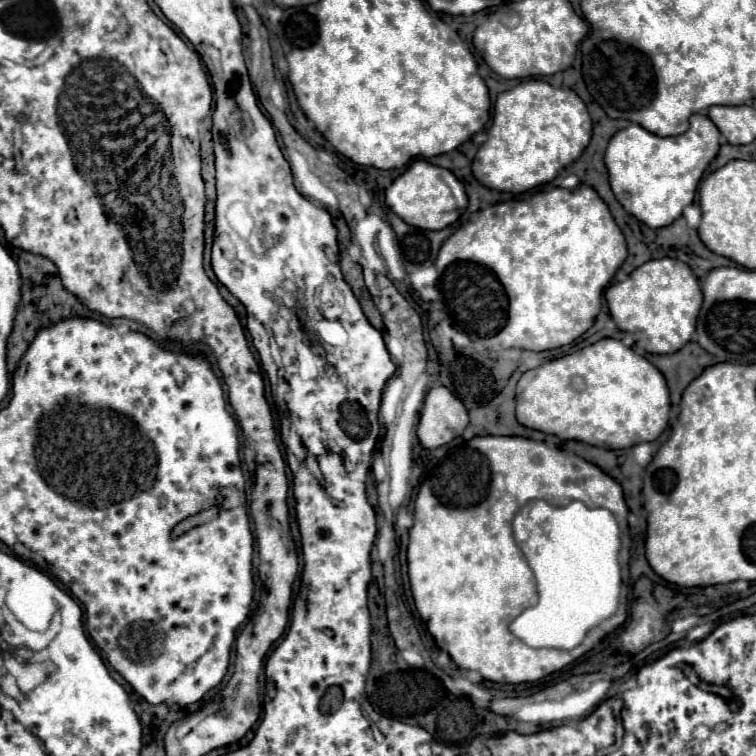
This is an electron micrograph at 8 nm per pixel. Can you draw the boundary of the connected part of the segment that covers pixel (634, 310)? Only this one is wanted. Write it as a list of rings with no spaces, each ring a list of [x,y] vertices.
[[[672,258],[642,264],[624,282],[612,284],[604,296],[616,326],[630,332],[636,346],[650,354],[672,354],[688,344],[696,330],[696,314],[702,302],[702,290],[690,266]]]

